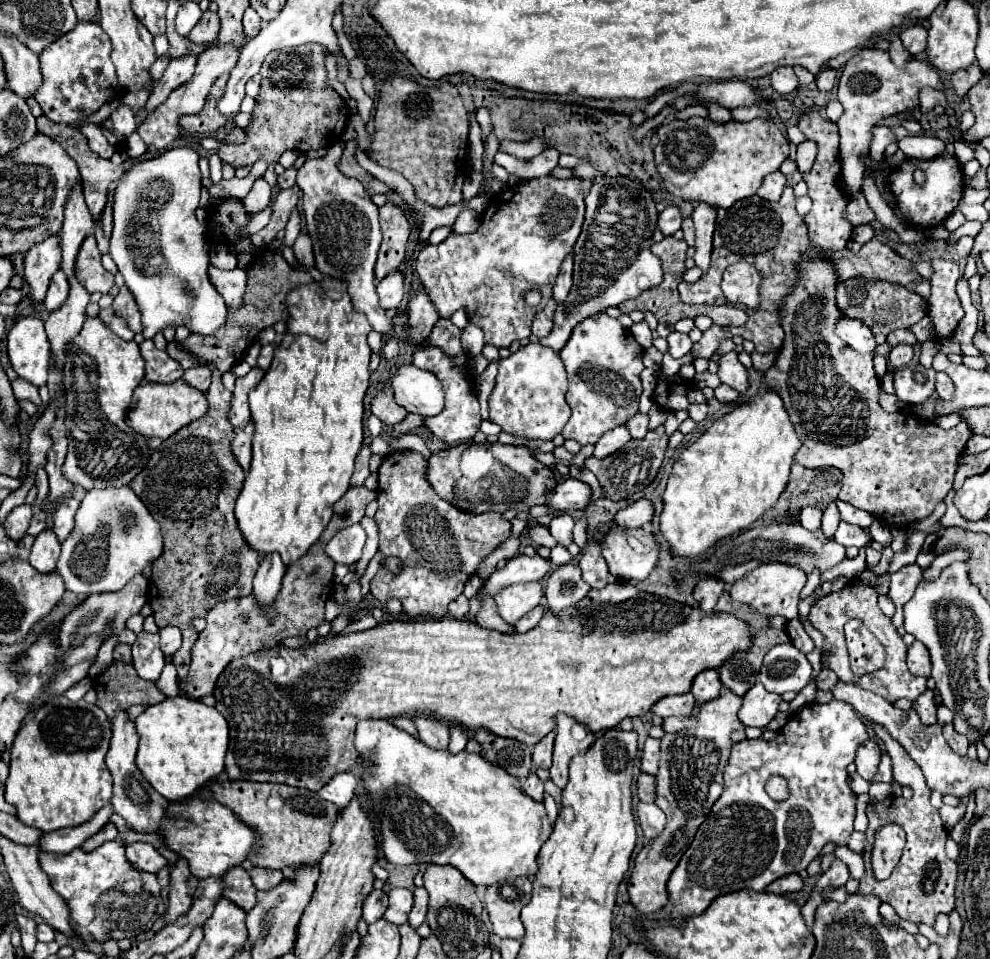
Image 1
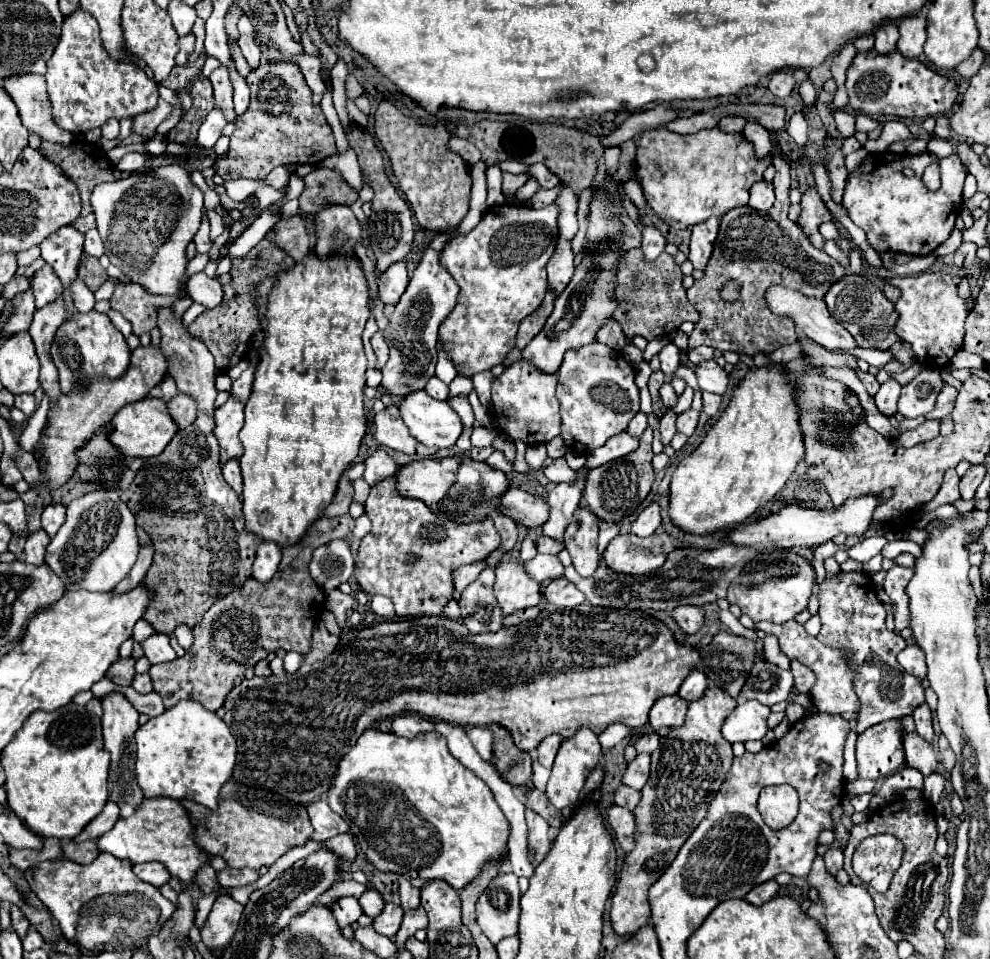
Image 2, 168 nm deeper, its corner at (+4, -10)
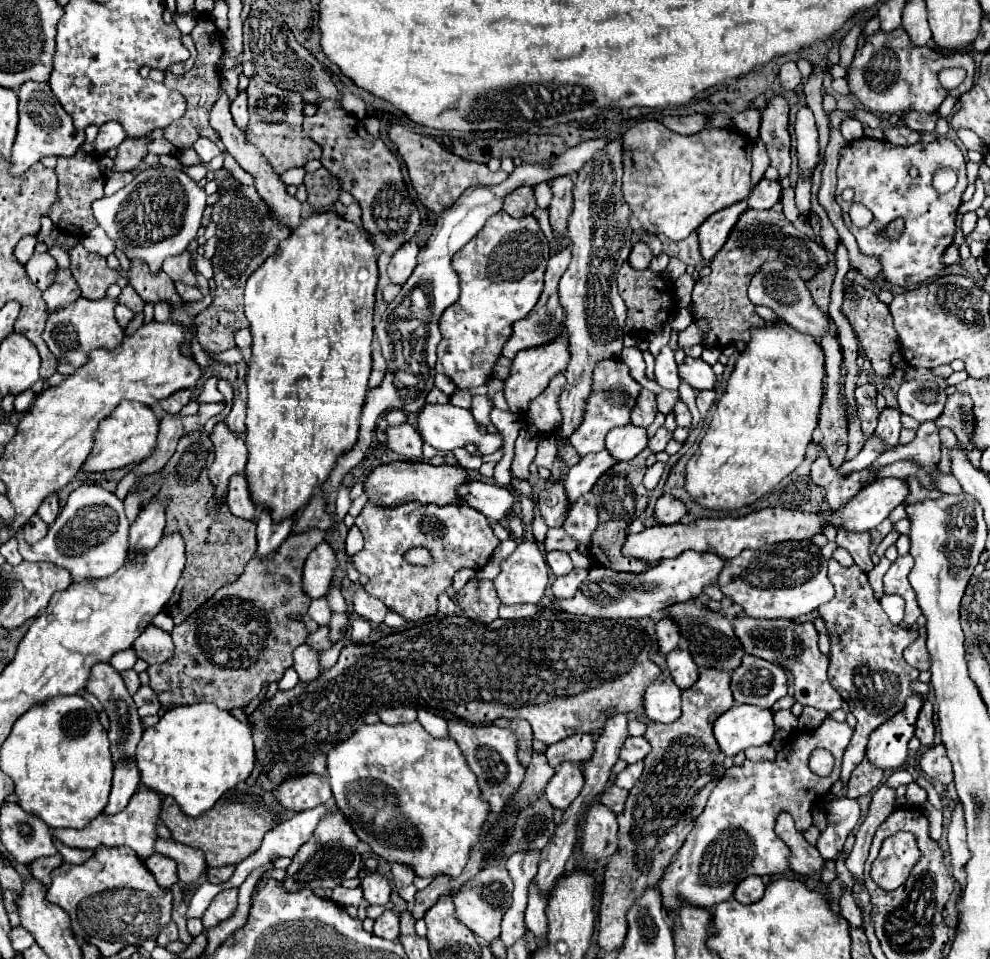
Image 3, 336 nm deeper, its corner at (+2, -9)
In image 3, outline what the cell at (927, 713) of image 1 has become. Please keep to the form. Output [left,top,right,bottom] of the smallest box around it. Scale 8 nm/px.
[915,700,935,748]

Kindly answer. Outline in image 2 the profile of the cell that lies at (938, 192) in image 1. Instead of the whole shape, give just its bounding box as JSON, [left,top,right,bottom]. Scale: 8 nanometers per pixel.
[843,151,969,257]

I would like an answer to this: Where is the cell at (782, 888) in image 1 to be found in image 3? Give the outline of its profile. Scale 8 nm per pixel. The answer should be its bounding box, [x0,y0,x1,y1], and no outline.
[735,876,765,904]

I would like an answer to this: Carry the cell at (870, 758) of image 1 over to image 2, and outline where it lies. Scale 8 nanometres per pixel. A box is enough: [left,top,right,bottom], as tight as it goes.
[857,719,905,779]

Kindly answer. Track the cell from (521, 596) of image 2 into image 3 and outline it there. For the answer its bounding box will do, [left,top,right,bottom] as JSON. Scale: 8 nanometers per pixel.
[493,540,549,604]

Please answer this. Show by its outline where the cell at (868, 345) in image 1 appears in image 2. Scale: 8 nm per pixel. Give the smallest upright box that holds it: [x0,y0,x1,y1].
[765,285,857,349]

